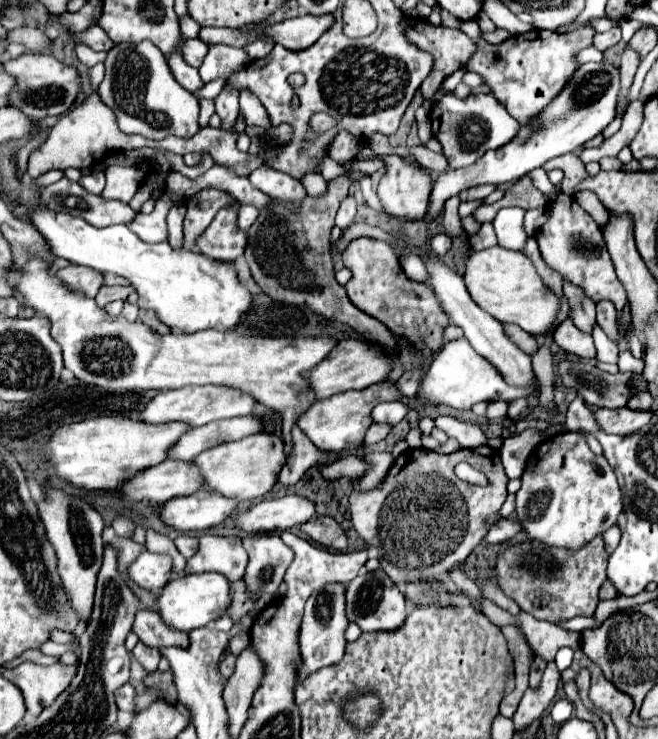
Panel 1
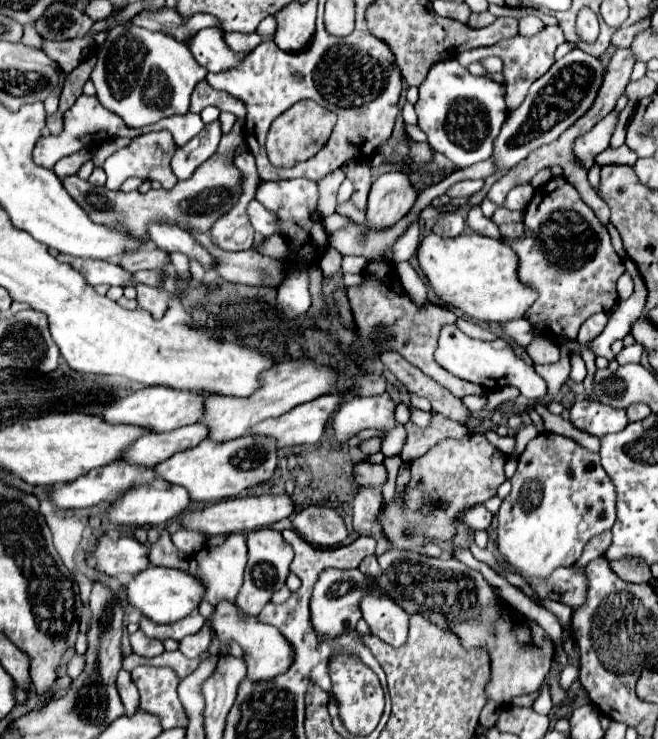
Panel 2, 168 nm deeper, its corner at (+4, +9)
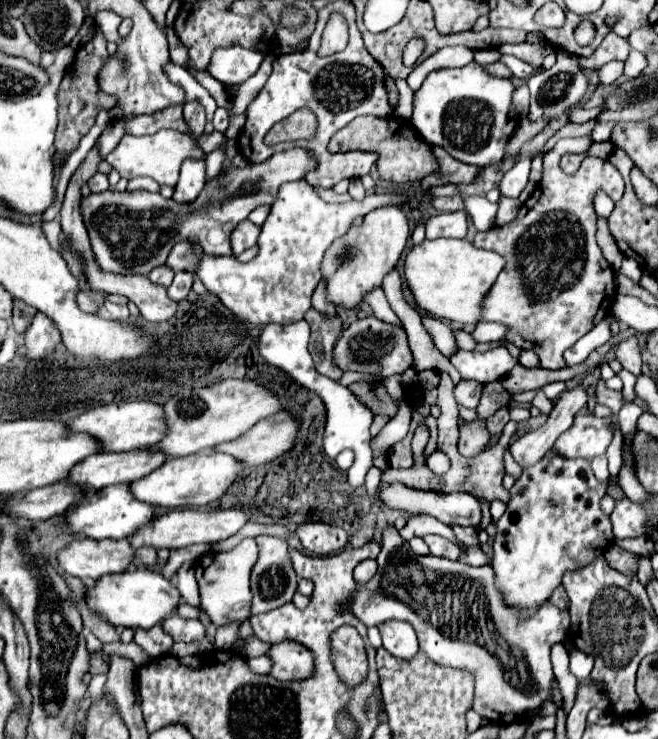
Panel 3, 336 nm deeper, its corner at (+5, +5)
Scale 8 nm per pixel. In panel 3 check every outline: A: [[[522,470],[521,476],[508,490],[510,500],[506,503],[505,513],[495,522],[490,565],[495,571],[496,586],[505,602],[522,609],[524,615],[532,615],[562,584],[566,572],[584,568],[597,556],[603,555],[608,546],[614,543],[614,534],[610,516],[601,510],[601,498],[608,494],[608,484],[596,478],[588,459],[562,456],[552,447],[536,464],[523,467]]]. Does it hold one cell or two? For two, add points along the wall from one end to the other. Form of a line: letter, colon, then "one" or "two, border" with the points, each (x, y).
A: one

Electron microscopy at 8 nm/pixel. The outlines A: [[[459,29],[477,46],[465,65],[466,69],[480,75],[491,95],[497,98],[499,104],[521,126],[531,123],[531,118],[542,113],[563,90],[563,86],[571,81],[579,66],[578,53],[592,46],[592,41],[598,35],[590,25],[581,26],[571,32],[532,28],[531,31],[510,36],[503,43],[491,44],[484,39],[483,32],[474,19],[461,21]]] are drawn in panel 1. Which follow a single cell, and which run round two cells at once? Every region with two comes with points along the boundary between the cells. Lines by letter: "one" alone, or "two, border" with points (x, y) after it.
A: one

